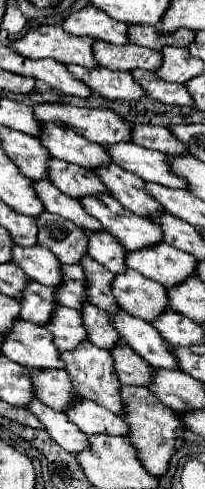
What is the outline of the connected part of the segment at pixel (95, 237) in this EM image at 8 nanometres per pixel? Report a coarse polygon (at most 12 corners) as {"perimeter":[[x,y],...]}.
{"perimeter":[[88,232],[88,254],[118,274],[126,248],[108,232]]}

